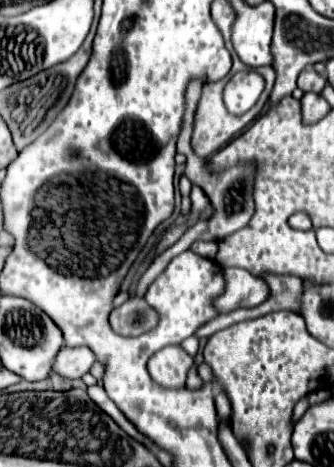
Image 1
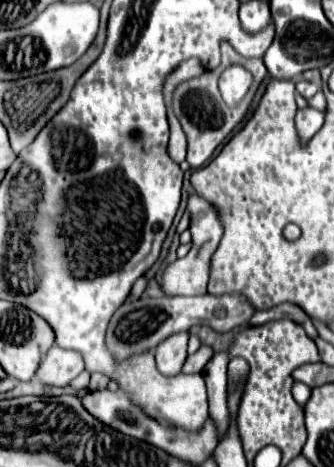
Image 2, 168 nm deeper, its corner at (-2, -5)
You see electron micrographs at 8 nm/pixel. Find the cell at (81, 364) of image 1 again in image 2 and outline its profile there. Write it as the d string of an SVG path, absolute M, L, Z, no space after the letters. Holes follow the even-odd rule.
M52 347L40 361L36 377L46 385L66 387L82 371L84 371L84 361L80 359L80 353Z

